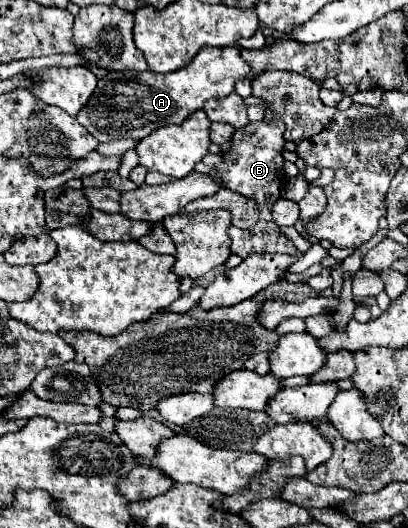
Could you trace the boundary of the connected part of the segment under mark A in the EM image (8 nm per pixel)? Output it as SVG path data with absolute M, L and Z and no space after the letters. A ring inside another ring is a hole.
M204 46L204 50L200 50L188 66L172 74L156 74L152 70L108 72L106 78L98 80L92 98L76 120L92 136L96 136L98 142L110 142L124 136L142 140L156 128L168 124L182 124L188 116L200 110L206 100L224 98L232 94L236 82L240 78L248 78L248 74L250 66L240 58L238 46Z

